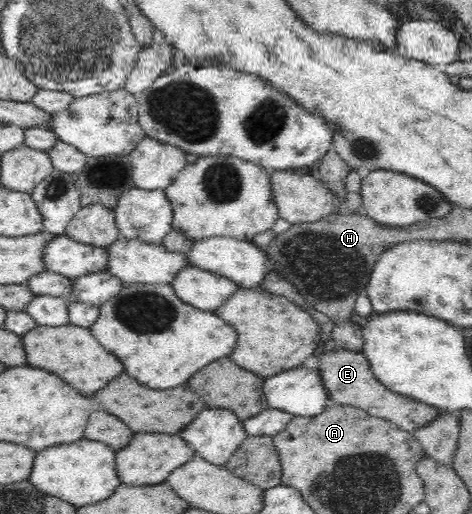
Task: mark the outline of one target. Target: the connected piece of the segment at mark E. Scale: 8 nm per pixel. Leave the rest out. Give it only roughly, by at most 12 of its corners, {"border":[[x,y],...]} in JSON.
{"border":[[338,349],[318,367],[333,403],[414,432],[445,415],[391,391],[363,352]]}

